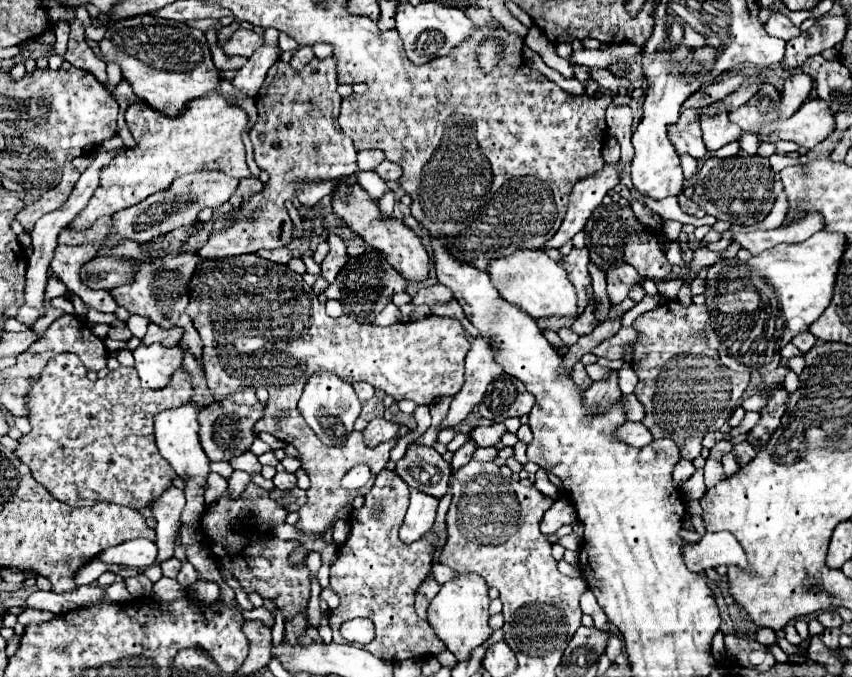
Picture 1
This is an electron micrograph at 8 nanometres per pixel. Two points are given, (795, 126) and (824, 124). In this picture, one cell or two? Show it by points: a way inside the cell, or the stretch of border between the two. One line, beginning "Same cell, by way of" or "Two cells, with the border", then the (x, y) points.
Same cell, by way of (814, 120)

